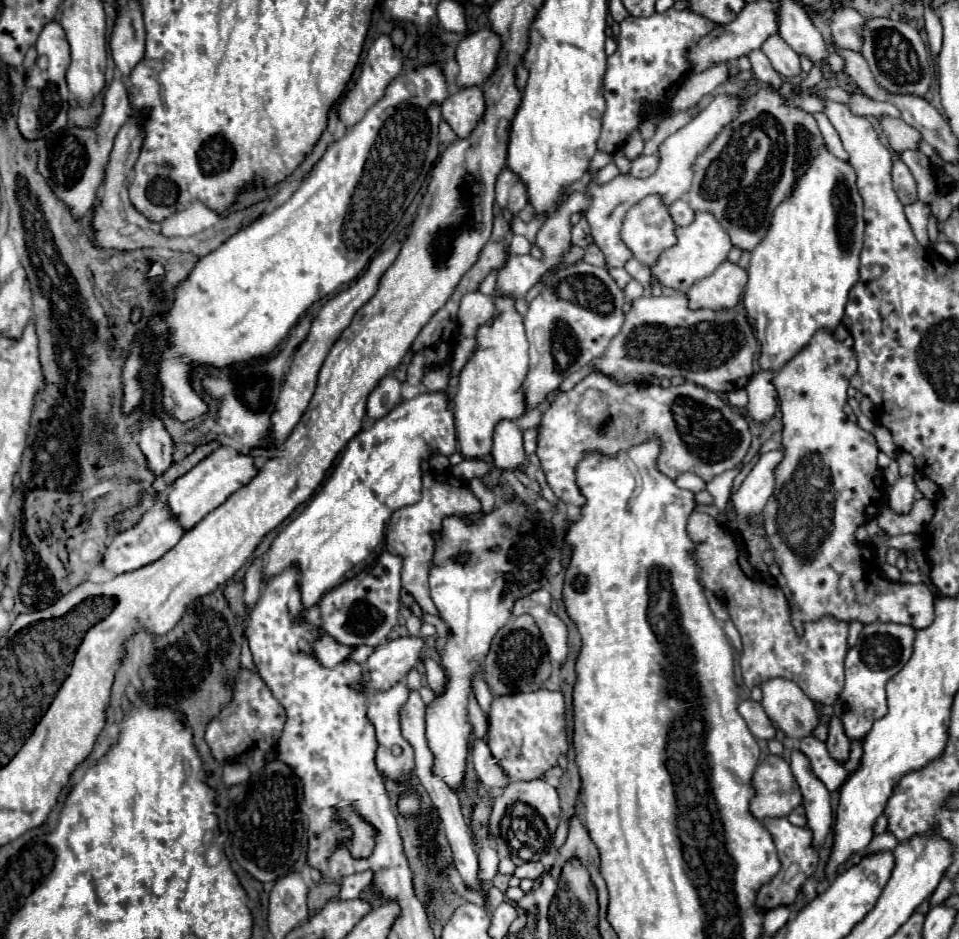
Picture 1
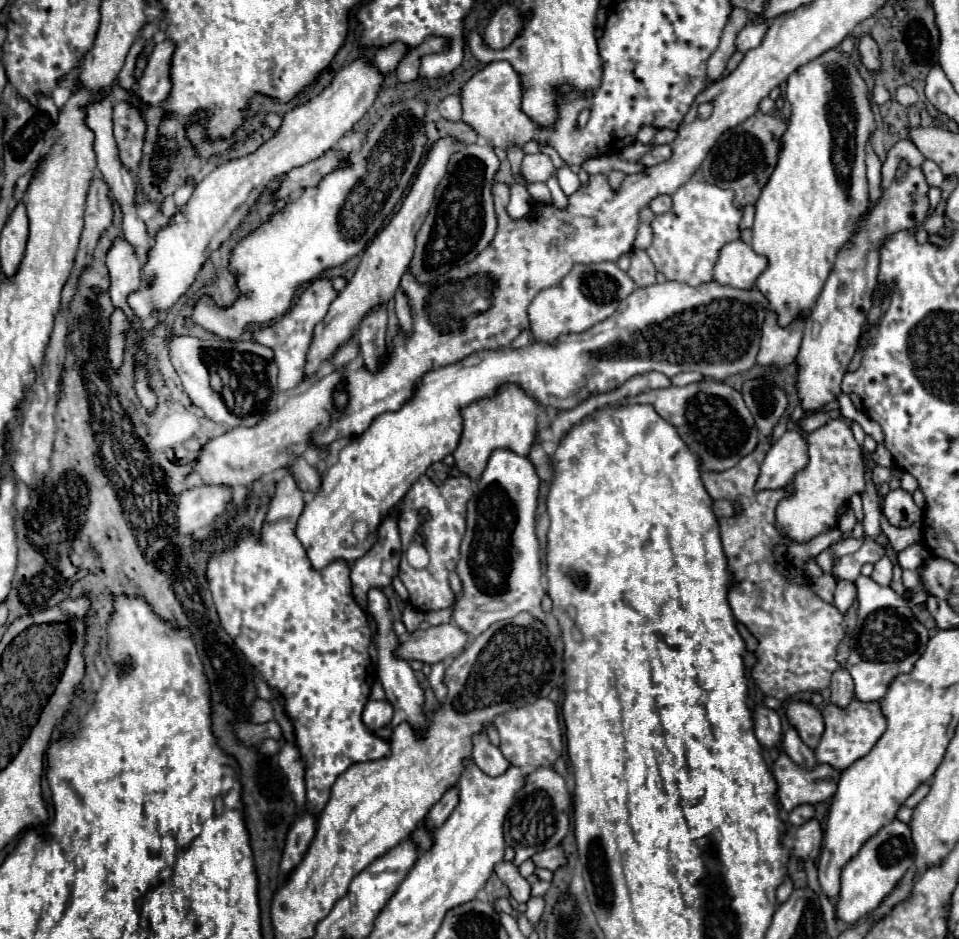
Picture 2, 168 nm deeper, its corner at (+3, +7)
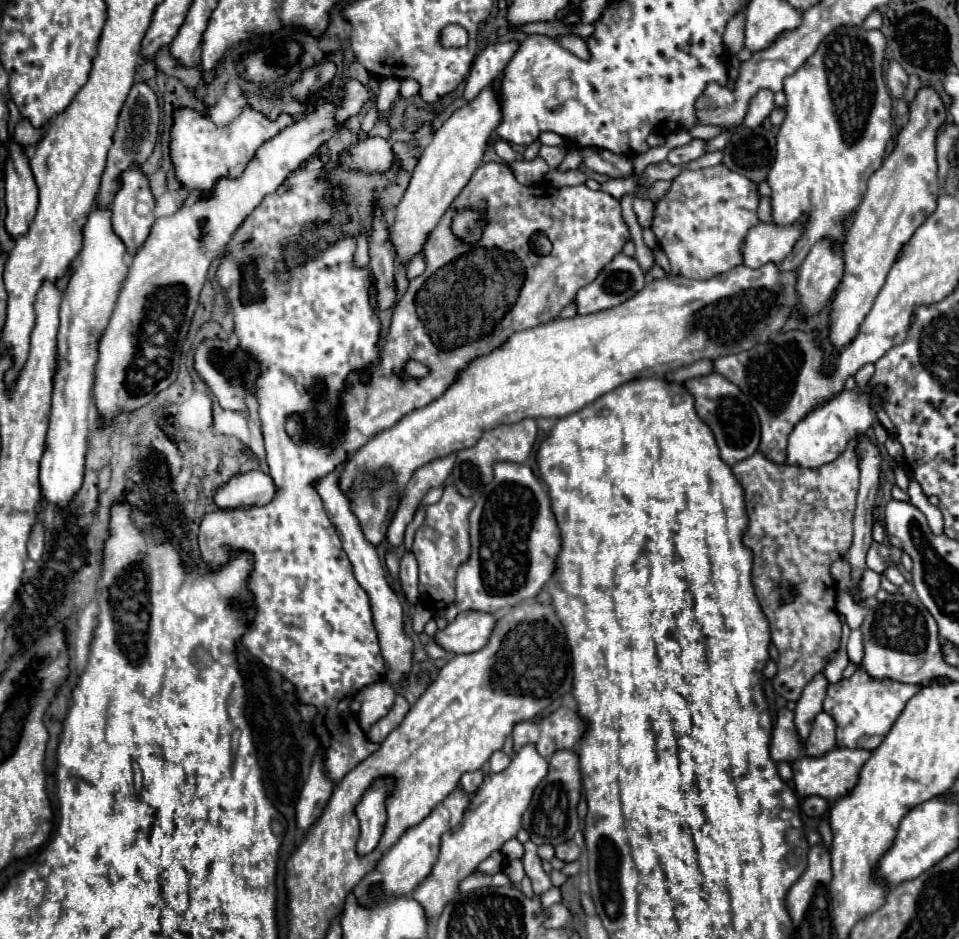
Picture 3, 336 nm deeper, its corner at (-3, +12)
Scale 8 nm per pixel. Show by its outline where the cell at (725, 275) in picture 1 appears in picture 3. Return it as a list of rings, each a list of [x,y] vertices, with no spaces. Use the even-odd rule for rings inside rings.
[[[802,221],[792,227],[776,227],[774,223],[758,223],[748,231],[742,241],[742,257],[744,265],[750,269],[758,269],[766,263],[780,263],[794,247],[800,237]]]

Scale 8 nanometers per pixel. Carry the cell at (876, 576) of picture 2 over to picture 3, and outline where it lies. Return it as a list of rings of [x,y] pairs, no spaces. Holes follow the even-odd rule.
[[[866,569],[864,571],[864,579],[860,583],[860,591],[864,597],[874,597],[878,591],[880,591],[880,579],[882,575],[872,571],[872,569]]]

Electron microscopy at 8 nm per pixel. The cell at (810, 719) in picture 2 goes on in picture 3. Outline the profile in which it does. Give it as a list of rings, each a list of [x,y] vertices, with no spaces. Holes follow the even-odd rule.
[[[818,713],[812,723],[812,733],[804,743],[806,755],[824,755],[836,747],[836,721],[828,713]]]

